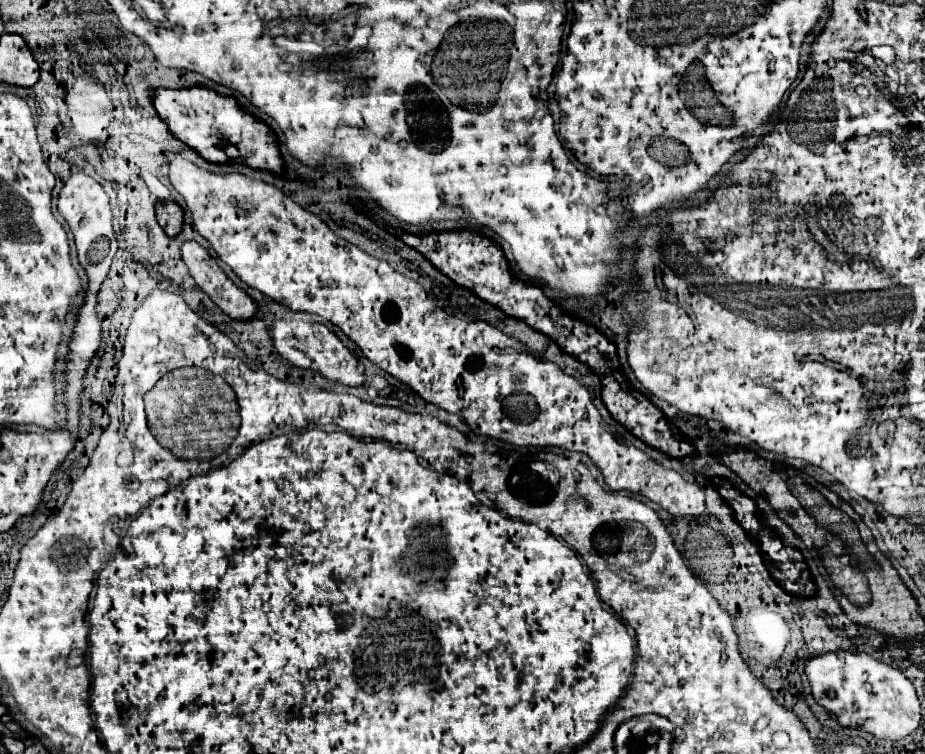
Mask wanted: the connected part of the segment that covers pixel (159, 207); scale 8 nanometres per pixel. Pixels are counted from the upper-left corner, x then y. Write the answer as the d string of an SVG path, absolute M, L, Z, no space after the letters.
M156 201L154 209L156 209L156 219L158 219L160 227L170 237L178 235L180 229L182 229L182 221L184 221L182 219L182 209L176 203L172 203L172 201Z

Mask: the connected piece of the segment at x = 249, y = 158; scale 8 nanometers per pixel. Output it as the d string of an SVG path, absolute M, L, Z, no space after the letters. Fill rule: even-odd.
M186 87L186 89L152 89L152 103L158 117L166 123L168 131L198 151L204 159L212 163L244 163L254 169L268 169L272 173L282 173L282 159L276 145L276 137L270 127L254 119L244 111L234 97L218 95L206 87ZM226 149L236 149L236 157L230 157Z

